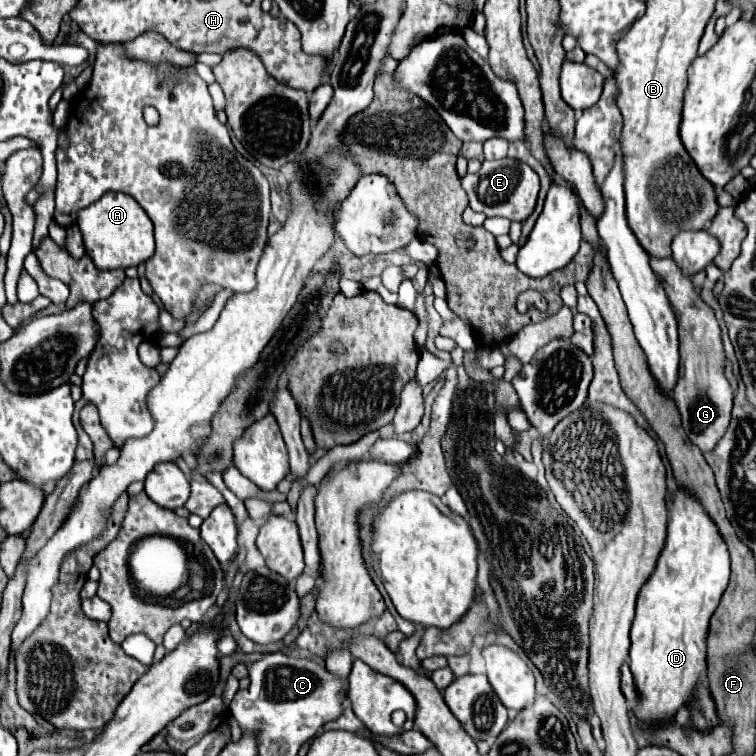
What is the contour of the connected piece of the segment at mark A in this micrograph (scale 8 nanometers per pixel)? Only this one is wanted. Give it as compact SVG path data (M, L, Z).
M108 192L88 208L80 210L76 220L86 254L94 260L100 270L128 268L146 262L154 254L154 226L132 196L122 192Z

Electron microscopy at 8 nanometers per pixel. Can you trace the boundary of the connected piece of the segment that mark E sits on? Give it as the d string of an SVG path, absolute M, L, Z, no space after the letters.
M504 158L504 160L492 160L484 162L478 174L466 174L462 178L462 186L470 198L470 208L476 212L484 212L486 216L504 216L508 220L524 222L538 200L540 180L538 174L524 162Z

